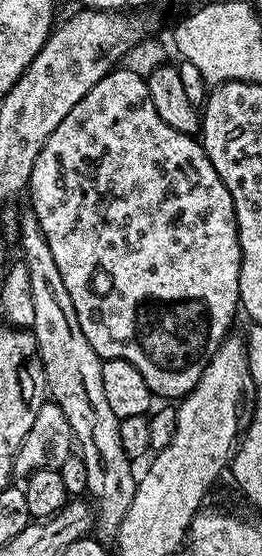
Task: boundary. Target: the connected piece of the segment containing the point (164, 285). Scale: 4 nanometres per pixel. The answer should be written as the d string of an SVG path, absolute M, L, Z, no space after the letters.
M115 67L107 77L100 79L100 83L96 83L96 87L92 87L92 91L88 91L88 95L84 95L84 99L80 99L80 103L76 103L76 107L72 107L72 111L68 111L68 115L64 115L64 123L52 131L48 143L44 143L40 155L36 155L29 193L29 208L40 223L44 239L48 239L52 259L56 259L56 267L60 267L60 279L64 279L64 287L68 287L68 295L72 295L76 319L80 319L80 328L88 338L88 343L92 343L92 351L107 361L124 359L132 363L132 367L144 375L144 383L148 383L151 394L158 396L159 393L166 397L162 399L181 399L191 393L200 375L204 375L204 367L208 367L212 355L216 355L231 332L234 312L239 312L238 288L242 262L232 195L228 195L228 187L224 187L220 175L216 175L216 167L212 167L208 155L202 149L201 140L189 133L176 131L176 127L168 127L168 123L156 115L156 107L152 107L152 95L148 95L146 78L126 68Z

